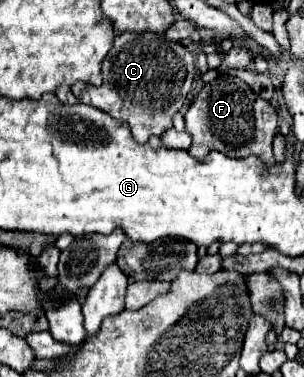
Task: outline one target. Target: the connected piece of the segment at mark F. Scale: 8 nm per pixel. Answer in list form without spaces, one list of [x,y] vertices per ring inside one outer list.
[[[221,74],[217,80],[205,84],[185,114],[185,128],[193,136],[189,154],[197,160],[203,160],[211,150],[219,150],[233,158],[253,154],[267,168],[275,164],[271,144],[277,128],[277,112],[237,76]]]

